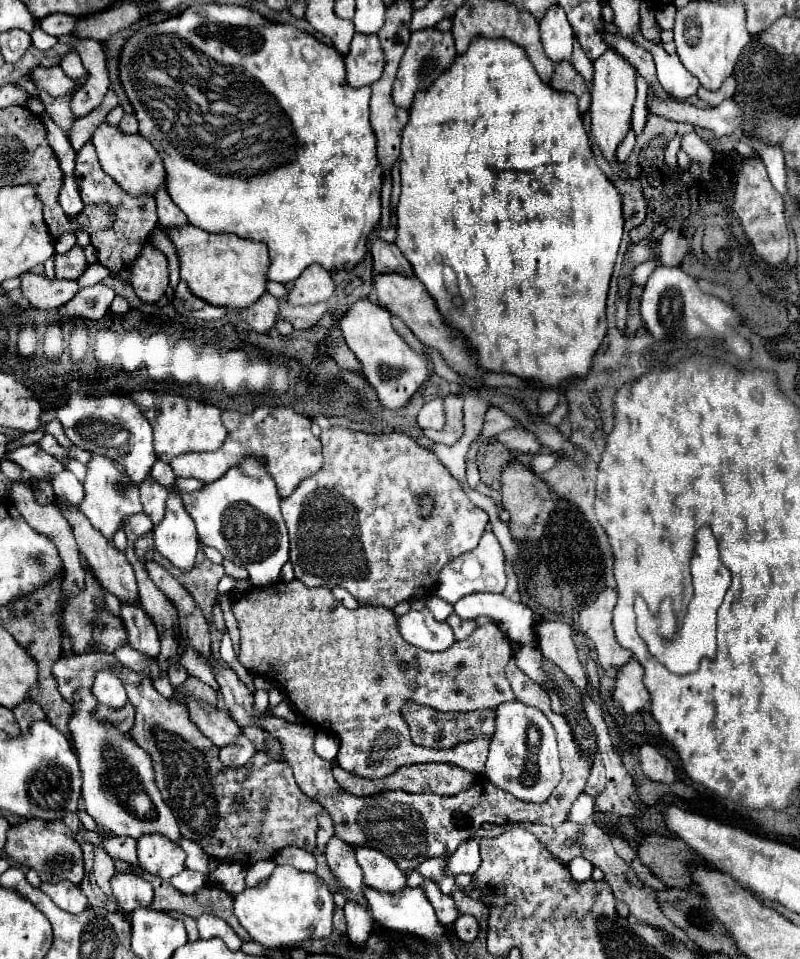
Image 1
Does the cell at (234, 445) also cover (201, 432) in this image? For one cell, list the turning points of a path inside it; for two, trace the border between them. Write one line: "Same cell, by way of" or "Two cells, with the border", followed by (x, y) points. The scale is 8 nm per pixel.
Two cells, with the border (170, 464), (172, 459), (186, 453), (212, 452), (220, 449), (227, 437), (227, 429), (222, 421)

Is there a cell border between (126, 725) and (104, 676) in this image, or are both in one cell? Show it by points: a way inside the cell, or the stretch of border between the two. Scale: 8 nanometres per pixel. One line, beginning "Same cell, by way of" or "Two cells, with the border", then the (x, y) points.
Two cells, with the border (99, 704), (108, 705), (108, 707), (114, 709), (121, 709), (121, 706), (124, 706), (127, 702), (129, 702)

